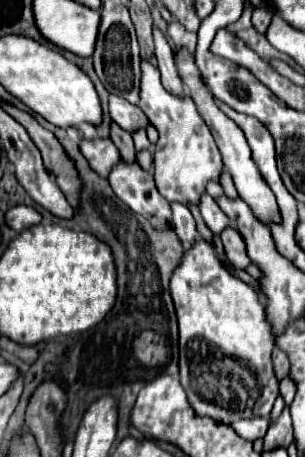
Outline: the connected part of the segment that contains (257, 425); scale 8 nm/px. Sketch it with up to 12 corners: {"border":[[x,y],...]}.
{"border":[[239,419],[231,427],[243,439],[265,435],[269,419]]}

